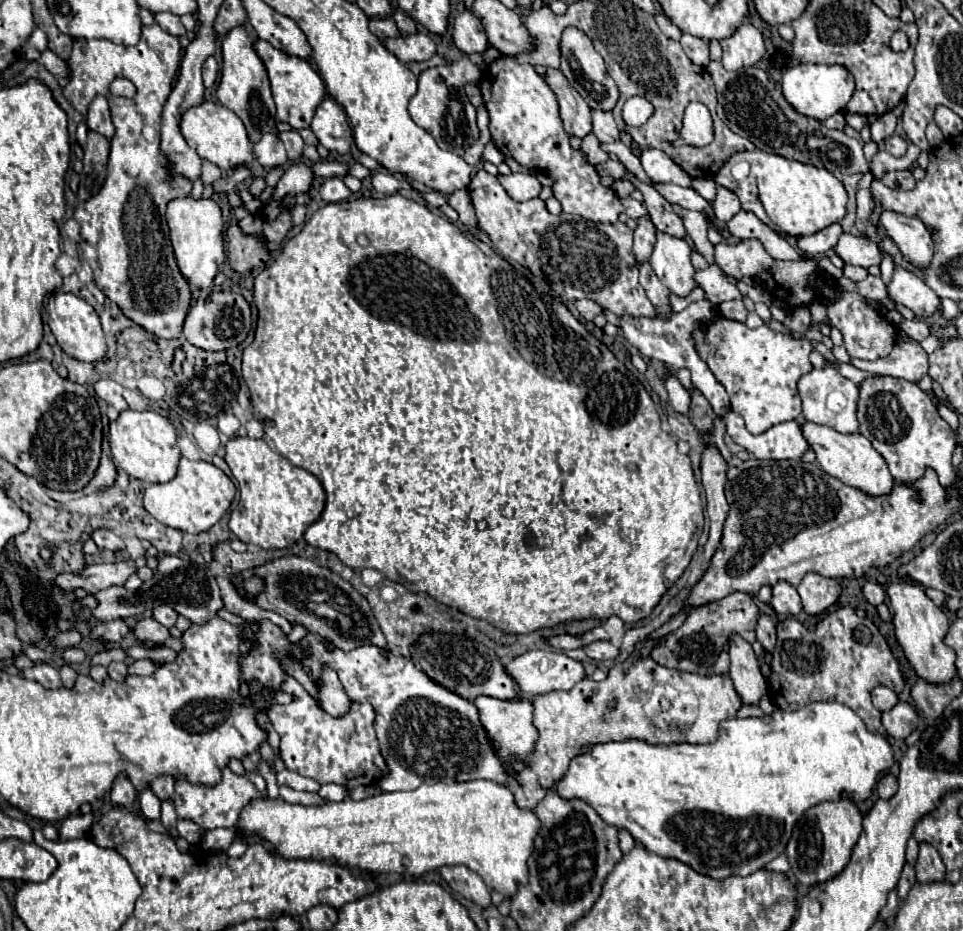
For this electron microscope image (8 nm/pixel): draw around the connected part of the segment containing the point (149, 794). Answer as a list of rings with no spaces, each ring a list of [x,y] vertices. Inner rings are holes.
[[[144,788],[138,792],[138,800],[140,800],[140,812],[144,814],[146,820],[156,820],[160,816],[160,800],[158,796],[152,792],[152,788]]]

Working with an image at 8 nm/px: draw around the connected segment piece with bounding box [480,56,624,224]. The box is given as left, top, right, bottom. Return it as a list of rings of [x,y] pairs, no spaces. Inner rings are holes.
[[[510,56],[498,58],[486,68],[480,90],[484,90],[484,104],[490,114],[492,142],[500,152],[510,154],[526,168],[550,172],[554,178],[553,195],[560,200],[564,212],[604,224],[618,220],[618,214],[624,212],[618,196],[612,188],[600,186],[600,176],[596,174],[594,166],[584,160],[580,150],[570,148],[570,136],[562,128],[556,96],[544,78],[536,74],[532,64],[520,64]]]

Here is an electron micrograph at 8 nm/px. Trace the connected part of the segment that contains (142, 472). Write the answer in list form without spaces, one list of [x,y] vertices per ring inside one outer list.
[[[152,410],[120,412],[120,416],[114,422],[110,422],[110,450],[114,464],[132,478],[144,482],[170,482],[176,476],[176,468],[180,460],[176,430],[168,418]]]

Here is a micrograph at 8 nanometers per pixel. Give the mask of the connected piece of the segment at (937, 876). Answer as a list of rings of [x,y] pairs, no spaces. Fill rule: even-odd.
[[[928,842],[920,844],[920,856],[916,862],[916,878],[918,882],[938,882],[944,880],[946,866],[934,846]]]

